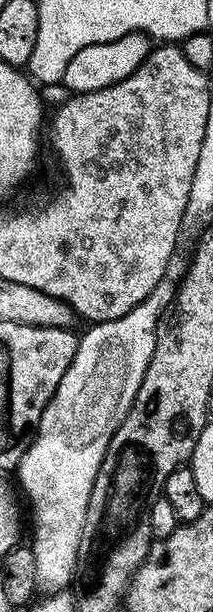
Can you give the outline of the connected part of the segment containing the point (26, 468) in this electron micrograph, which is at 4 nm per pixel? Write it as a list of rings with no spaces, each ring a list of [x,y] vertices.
[[[167,267],[165,278],[136,309],[119,319],[87,326],[87,331],[81,332],[74,360],[44,409],[32,442],[21,452],[16,474],[34,506],[32,546],[38,586],[43,592],[65,592],[75,578],[92,485],[110,438],[129,413],[148,361],[152,361],[158,320],[175,295],[175,280],[180,275],[176,267]]]

